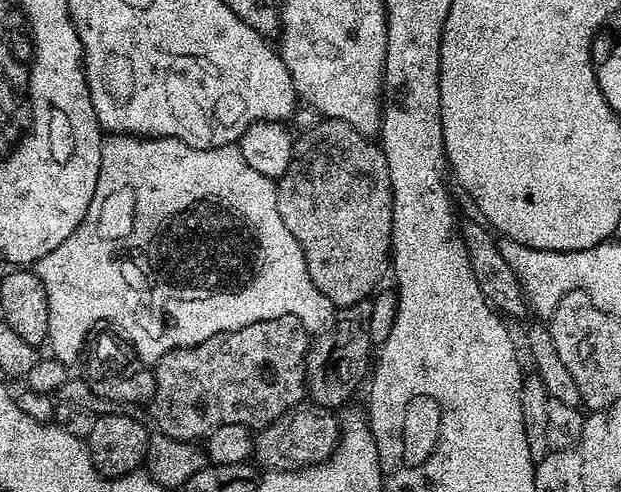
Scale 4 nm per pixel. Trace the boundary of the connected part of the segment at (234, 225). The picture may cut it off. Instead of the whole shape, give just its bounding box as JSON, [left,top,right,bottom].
[34,134,334,366]

